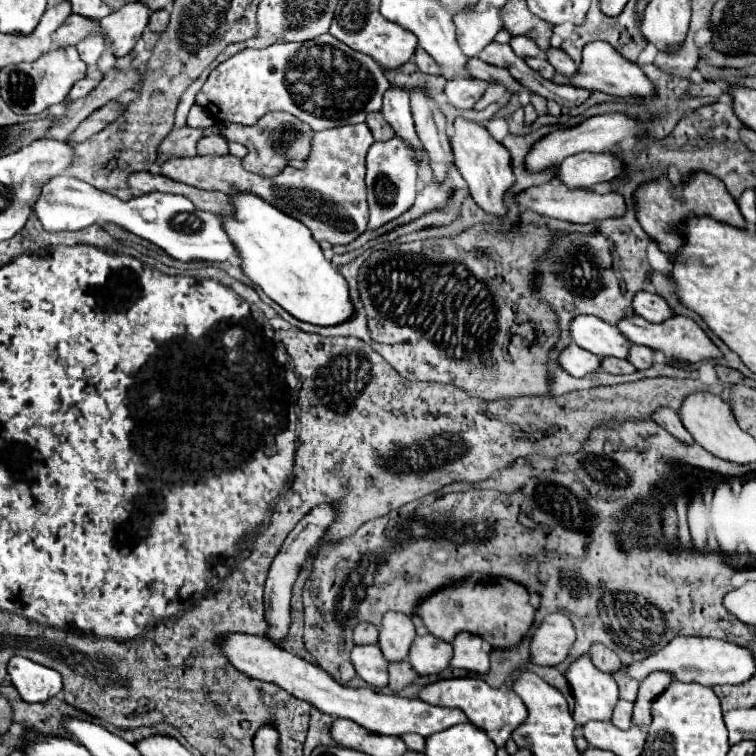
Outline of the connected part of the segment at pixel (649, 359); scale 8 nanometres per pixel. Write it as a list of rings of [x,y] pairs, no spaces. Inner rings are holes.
[[[633,345],[631,347],[631,355],[629,355],[627,361],[633,363],[637,369],[649,369],[653,365],[653,351],[649,347]]]

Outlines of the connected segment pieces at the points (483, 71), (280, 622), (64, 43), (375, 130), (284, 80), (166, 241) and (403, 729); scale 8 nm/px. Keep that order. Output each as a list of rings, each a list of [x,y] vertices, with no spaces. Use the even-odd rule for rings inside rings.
[[[469,59],[469,63],[471,63],[471,75],[475,75],[481,81],[501,83],[509,93],[519,93],[523,89],[515,79],[511,79],[509,71],[503,71],[499,67],[491,67],[491,65],[483,63],[481,59]]]
[[[323,505],[323,507],[315,507],[309,515],[303,517],[303,521],[297,523],[297,527],[289,533],[289,537],[285,539],[279,555],[275,557],[271,569],[269,569],[269,577],[267,577],[267,583],[265,583],[265,615],[267,615],[267,621],[271,625],[271,631],[269,631],[269,637],[271,641],[279,643],[287,631],[289,631],[289,623],[291,623],[291,617],[289,617],[289,601],[291,601],[291,589],[293,589],[293,583],[297,579],[297,573],[301,569],[301,563],[307,559],[309,555],[309,549],[315,547],[319,543],[319,539],[323,537],[325,529],[335,521],[335,511],[331,509],[331,505]]]
[[[69,15],[69,19],[53,33],[53,43],[57,47],[69,47],[77,45],[79,39],[83,39],[87,33],[99,31],[99,21],[95,19],[79,19],[79,15]]]
[[[371,113],[367,115],[367,127],[371,129],[375,141],[389,141],[393,137],[393,131],[387,127],[387,121],[383,119],[381,113]]]
[[[325,35],[307,43],[239,51],[211,71],[195,103],[223,123],[253,125],[269,111],[285,111],[321,131],[347,123],[363,123],[369,111],[381,111],[383,93],[389,89],[391,83],[383,75],[383,69],[369,55],[351,51],[347,45],[343,47],[343,43]],[[333,71],[337,71],[337,79]],[[335,95],[339,101],[335,101]]]
[[[57,175],[41,187],[41,195],[33,205],[39,221],[47,231],[77,231],[93,223],[117,223],[123,229],[139,235],[161,247],[169,257],[177,261],[237,261],[239,251],[231,243],[219,215],[197,209],[183,195],[147,193],[129,201],[115,199],[113,195],[95,189],[93,185],[73,179],[69,175]]]
[[[227,635],[221,643],[223,653],[229,657],[229,661],[243,671],[245,675],[251,675],[261,681],[271,681],[285,691],[289,691],[293,697],[303,699],[323,713],[329,713],[333,717],[345,717],[355,721],[357,725],[365,727],[367,731],[375,731],[379,735],[403,735],[403,733],[419,733],[423,737],[445,731],[457,723],[469,723],[467,715],[459,709],[447,709],[447,707],[435,707],[429,703],[423,703],[421,699],[405,699],[397,695],[383,695],[373,689],[351,689],[335,683],[321,667],[311,665],[279,647],[275,647],[271,641],[255,635]]]

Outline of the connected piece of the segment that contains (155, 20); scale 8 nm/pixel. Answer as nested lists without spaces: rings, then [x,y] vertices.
[[[165,9],[155,11],[155,13],[151,13],[151,17],[149,17],[149,29],[151,29],[153,33],[163,33],[165,27],[167,27],[167,23],[169,23],[169,13],[167,13]]]

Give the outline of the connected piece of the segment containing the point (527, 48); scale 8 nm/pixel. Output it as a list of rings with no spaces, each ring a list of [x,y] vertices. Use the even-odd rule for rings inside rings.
[[[525,36],[514,37],[509,44],[520,58],[536,57],[541,53],[535,42]]]

